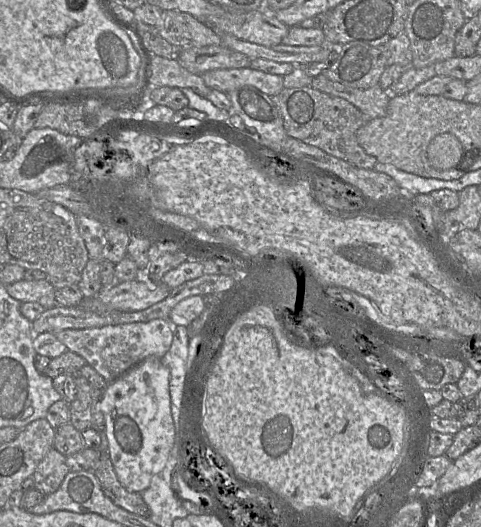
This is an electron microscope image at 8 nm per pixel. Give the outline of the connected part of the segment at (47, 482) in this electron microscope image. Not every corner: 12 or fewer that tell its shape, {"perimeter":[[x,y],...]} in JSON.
{"perimeter":[[53,447],[33,474],[34,488],[49,495],[69,471]]}

